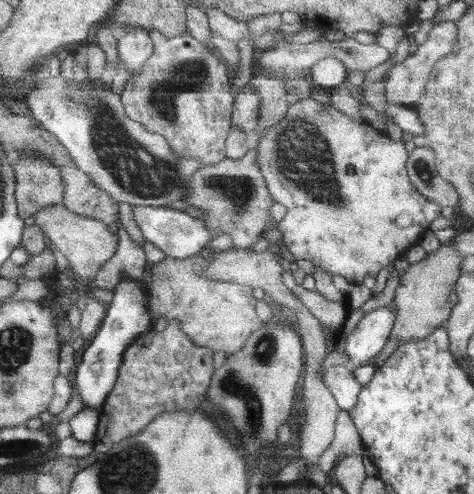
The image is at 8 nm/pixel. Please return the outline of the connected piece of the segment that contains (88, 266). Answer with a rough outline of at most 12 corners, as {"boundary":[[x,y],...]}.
{"boundary":[[64,203],[40,209],[34,223],[83,280],[118,250],[107,223]]}

